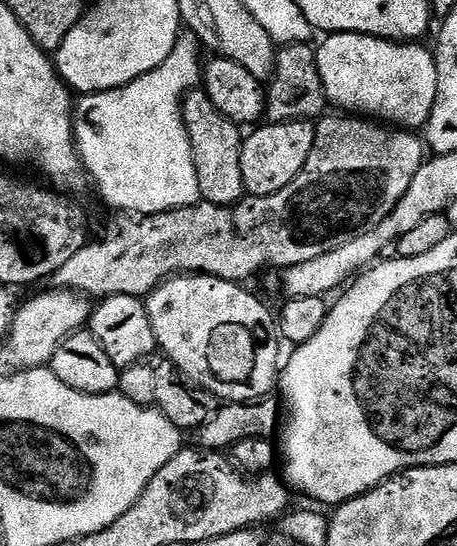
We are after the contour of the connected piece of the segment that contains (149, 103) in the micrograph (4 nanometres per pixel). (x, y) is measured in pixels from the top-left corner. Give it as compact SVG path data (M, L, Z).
M182 28L175 47L155 71L139 75L131 83L108 93L91 93L76 102L73 111L73 140L81 154L84 172L97 184L101 197L117 209L126 209L133 215L166 213L182 209L201 201L199 179L195 175L195 163L191 155L191 143L183 123L181 102L186 93L198 88L203 81L202 46L189 28Z

